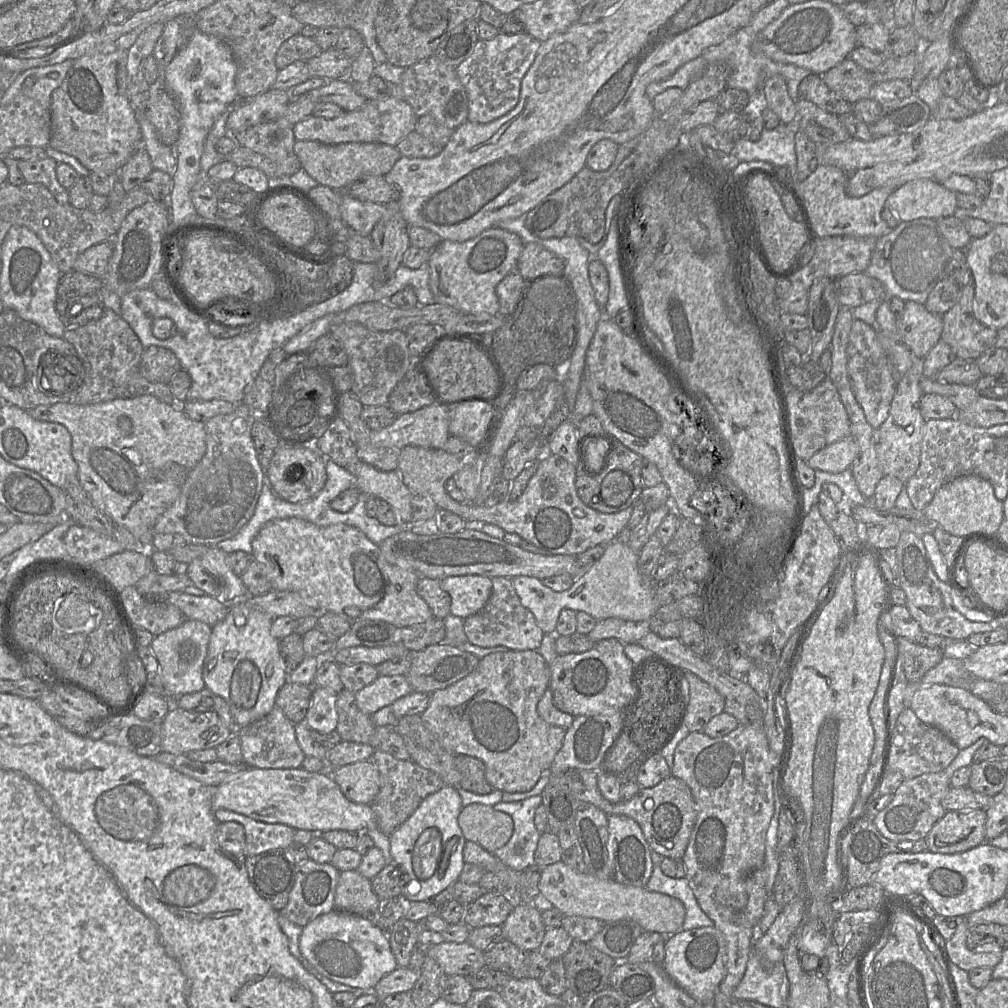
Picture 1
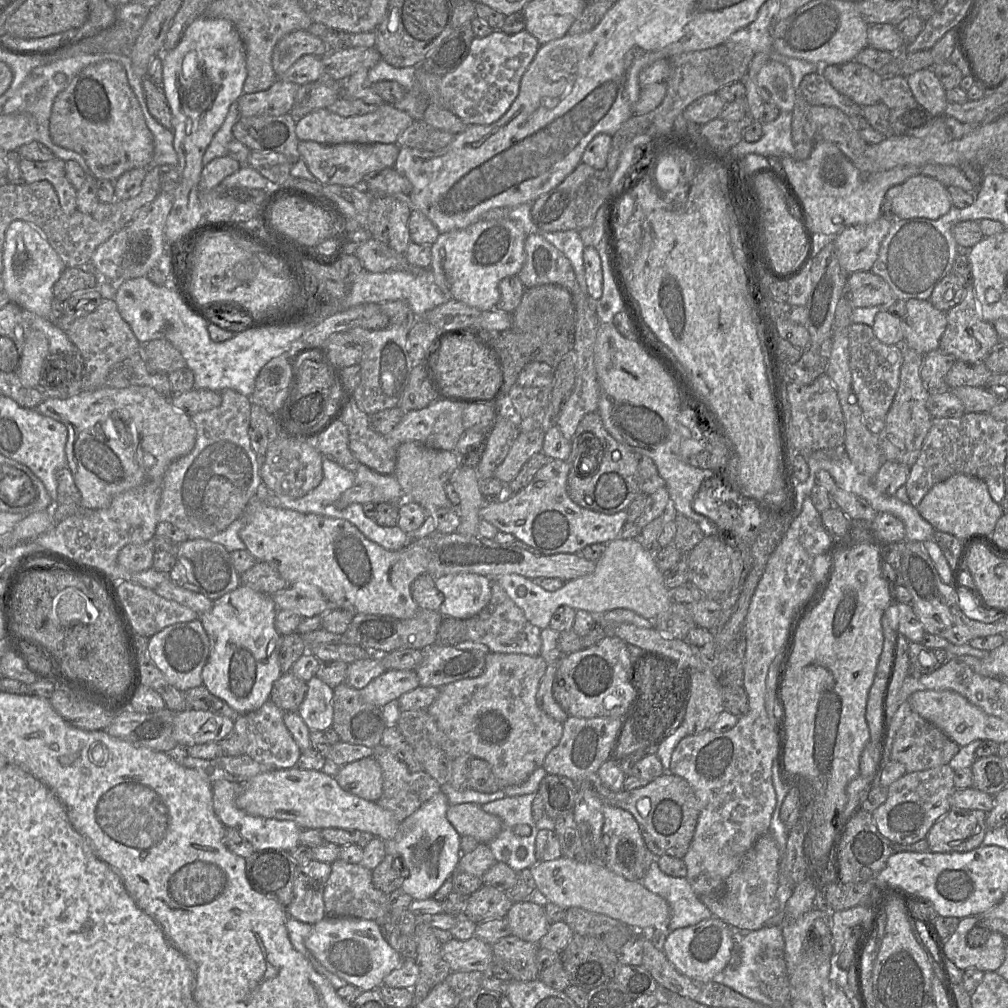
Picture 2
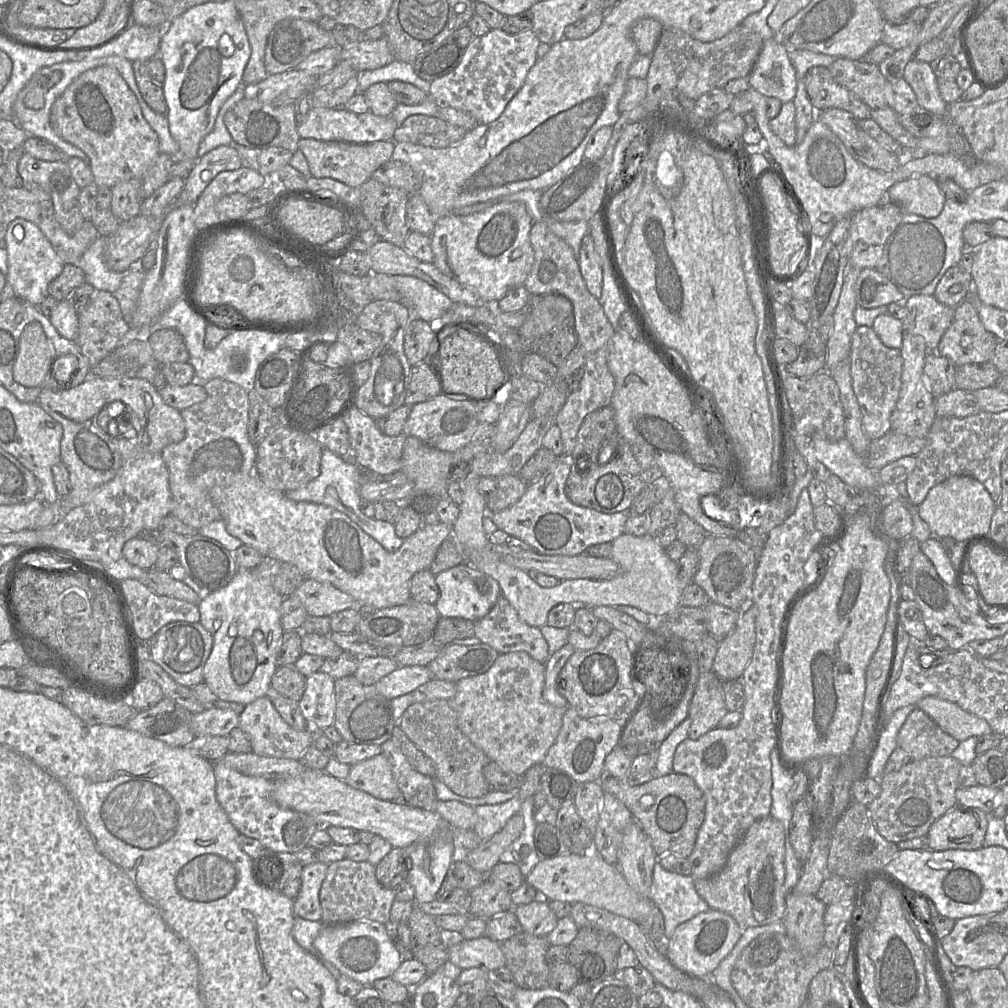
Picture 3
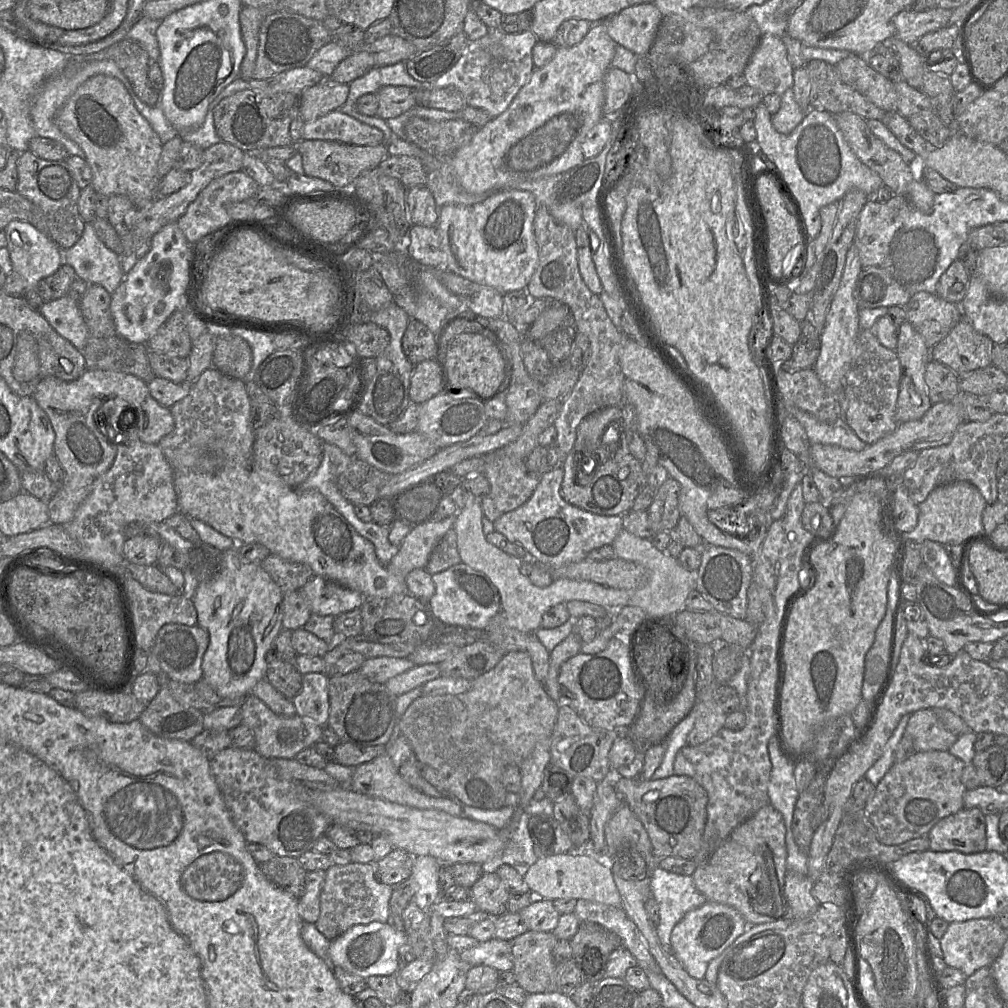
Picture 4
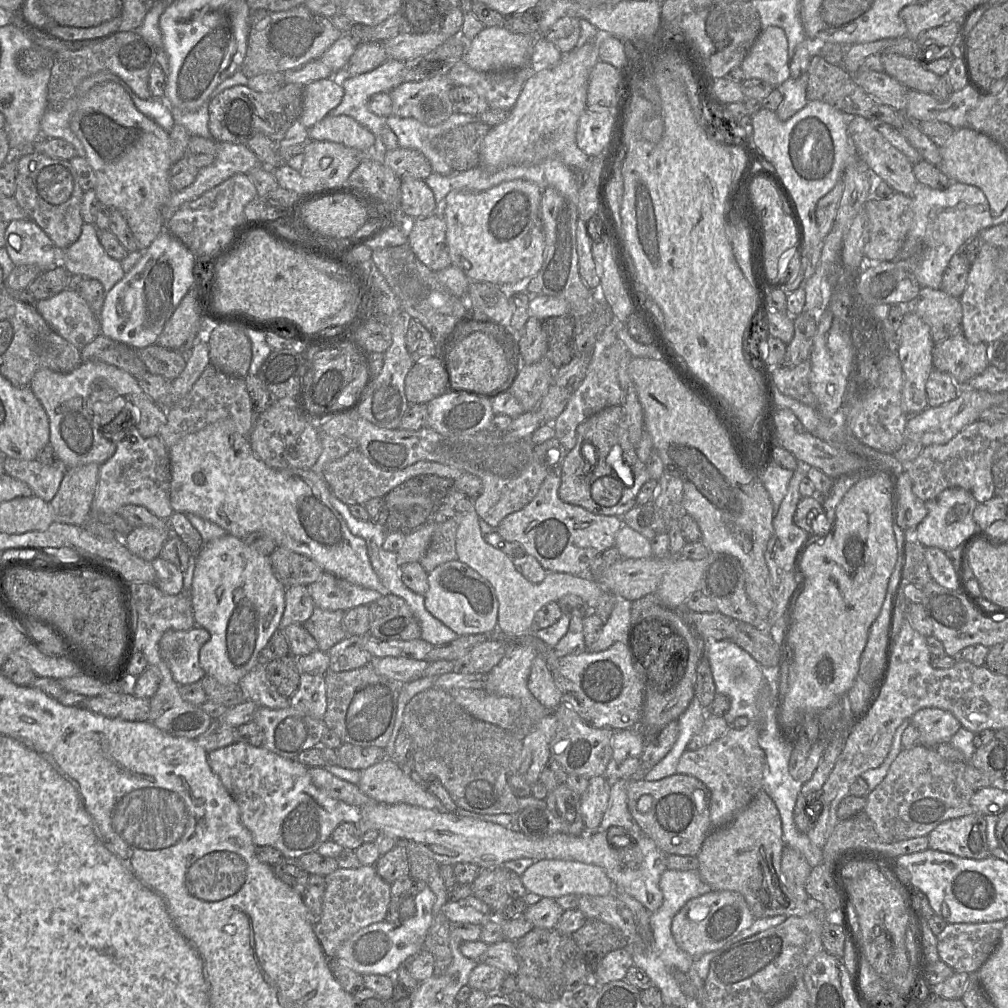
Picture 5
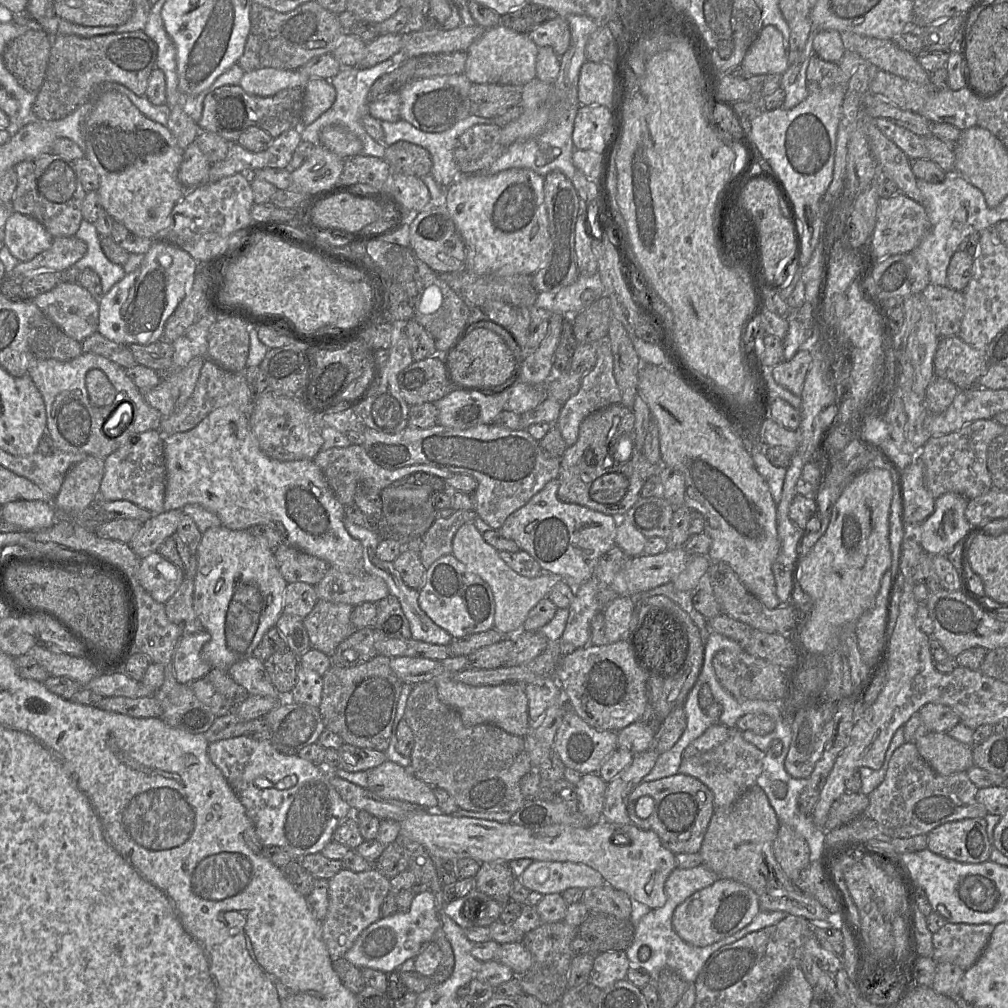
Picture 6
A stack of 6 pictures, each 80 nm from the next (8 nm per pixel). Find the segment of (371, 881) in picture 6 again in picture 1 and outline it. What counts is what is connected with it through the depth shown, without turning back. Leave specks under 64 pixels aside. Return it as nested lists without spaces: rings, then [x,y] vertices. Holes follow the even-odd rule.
[[[357,870],[340,872],[334,898],[335,909],[333,911],[351,913],[366,919],[368,913],[381,912],[382,905],[383,902],[372,889],[371,880],[364,877]]]

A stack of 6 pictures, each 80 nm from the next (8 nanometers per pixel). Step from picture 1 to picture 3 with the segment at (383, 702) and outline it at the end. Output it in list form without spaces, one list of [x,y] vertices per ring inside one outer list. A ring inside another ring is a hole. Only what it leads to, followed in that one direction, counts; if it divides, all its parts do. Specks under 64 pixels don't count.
[[[426,666],[398,667],[374,684],[376,691],[389,701],[412,693],[422,684],[432,679]]]

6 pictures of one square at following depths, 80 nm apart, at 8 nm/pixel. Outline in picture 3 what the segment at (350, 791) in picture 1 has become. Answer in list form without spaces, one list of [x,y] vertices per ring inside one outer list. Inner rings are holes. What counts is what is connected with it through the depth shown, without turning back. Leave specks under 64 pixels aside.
[[[383,754],[351,766],[345,782],[383,801],[400,801],[400,790],[394,780],[391,764]]]

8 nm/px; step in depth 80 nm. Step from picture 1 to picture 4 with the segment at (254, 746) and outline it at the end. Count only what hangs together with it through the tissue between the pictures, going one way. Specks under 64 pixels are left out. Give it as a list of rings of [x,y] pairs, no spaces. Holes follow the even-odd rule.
[[[249,694],[240,706],[242,713],[241,724],[246,725],[254,733],[255,751],[269,759],[293,759],[296,755],[309,747],[313,747],[322,740],[323,727],[312,719],[295,714],[282,716],[274,713],[264,702]]]

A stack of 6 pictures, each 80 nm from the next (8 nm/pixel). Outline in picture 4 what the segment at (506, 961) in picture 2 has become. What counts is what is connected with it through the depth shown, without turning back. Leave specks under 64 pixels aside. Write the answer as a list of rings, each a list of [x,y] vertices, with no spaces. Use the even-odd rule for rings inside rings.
[[[531,930],[509,941],[516,983],[527,993],[556,991],[552,951],[557,941],[552,932]]]

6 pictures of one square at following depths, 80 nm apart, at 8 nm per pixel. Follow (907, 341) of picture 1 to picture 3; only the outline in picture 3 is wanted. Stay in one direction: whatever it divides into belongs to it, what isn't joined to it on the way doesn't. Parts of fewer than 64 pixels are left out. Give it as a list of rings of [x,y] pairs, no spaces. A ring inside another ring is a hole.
[[[915,295],[904,300],[907,315],[902,320],[904,332],[921,336],[929,352],[937,346],[953,321],[954,308],[940,303],[934,295]]]

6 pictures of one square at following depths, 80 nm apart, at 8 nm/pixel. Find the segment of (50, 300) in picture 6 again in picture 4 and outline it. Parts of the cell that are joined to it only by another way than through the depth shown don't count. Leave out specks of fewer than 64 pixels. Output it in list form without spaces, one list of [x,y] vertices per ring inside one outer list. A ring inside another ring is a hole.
[[[68,294],[47,301],[40,308],[41,315],[63,338],[82,351],[89,342],[90,334],[82,316],[79,303]]]

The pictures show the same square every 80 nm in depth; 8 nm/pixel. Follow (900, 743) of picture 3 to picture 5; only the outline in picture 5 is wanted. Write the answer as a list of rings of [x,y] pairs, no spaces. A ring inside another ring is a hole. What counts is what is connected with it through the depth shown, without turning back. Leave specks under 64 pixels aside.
[[[923,708],[911,718],[921,738],[921,745],[935,748],[942,743],[950,743],[953,735],[959,730],[961,724],[949,712],[938,708]]]

